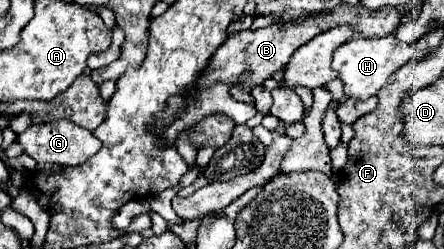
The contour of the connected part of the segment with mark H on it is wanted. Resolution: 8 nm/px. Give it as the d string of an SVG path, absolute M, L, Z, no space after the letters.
M393 34L383 36L383 38L371 38L371 40L369 38L355 38L355 40L341 44L335 50L333 60L331 60L331 68L343 80L343 92L347 98L367 100L367 98L377 94L377 90L383 86L383 82L387 82L387 78L395 70L399 70L407 62L423 58L423 56L427 56L427 50L419 52L415 46L397 40Z

